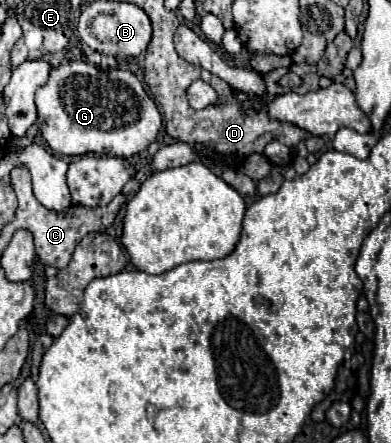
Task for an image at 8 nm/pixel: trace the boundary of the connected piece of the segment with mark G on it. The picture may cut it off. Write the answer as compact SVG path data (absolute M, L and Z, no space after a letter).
M65 62L53 68L49 82L37 90L35 102L39 110L37 126L45 142L63 156L79 156L91 152L129 158L133 154L147 150L147 146L157 138L157 132L161 128L161 114L133 72L129 70L103 72L91 62Z

